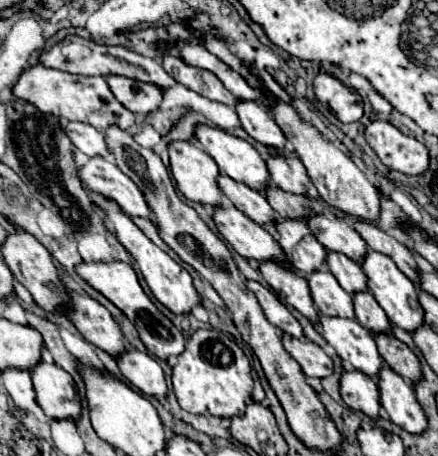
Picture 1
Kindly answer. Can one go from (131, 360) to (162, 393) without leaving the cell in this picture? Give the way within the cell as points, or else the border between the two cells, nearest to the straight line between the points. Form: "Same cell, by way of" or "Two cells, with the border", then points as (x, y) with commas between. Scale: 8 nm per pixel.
Same cell, by way of (154, 371)

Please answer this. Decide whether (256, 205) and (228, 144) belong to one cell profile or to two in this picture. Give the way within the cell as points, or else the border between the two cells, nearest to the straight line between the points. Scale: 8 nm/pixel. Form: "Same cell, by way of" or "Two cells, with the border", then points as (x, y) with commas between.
Two cells, with the border (221, 173), (228, 175), (234, 181), (244, 183), (244, 185), (247, 185), (254, 191), (265, 192)

